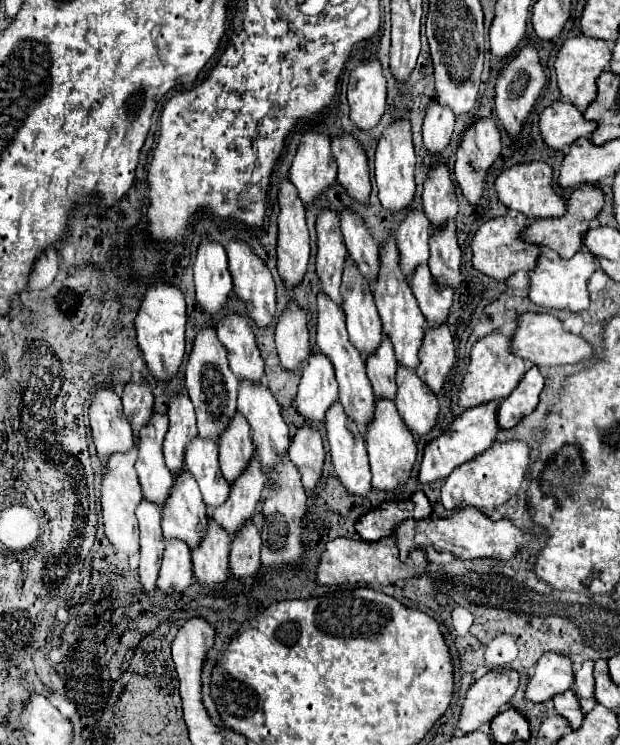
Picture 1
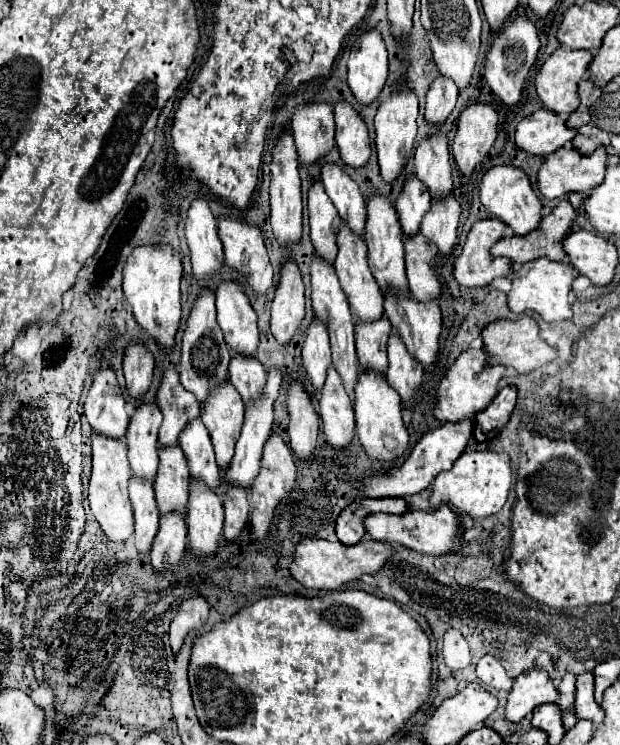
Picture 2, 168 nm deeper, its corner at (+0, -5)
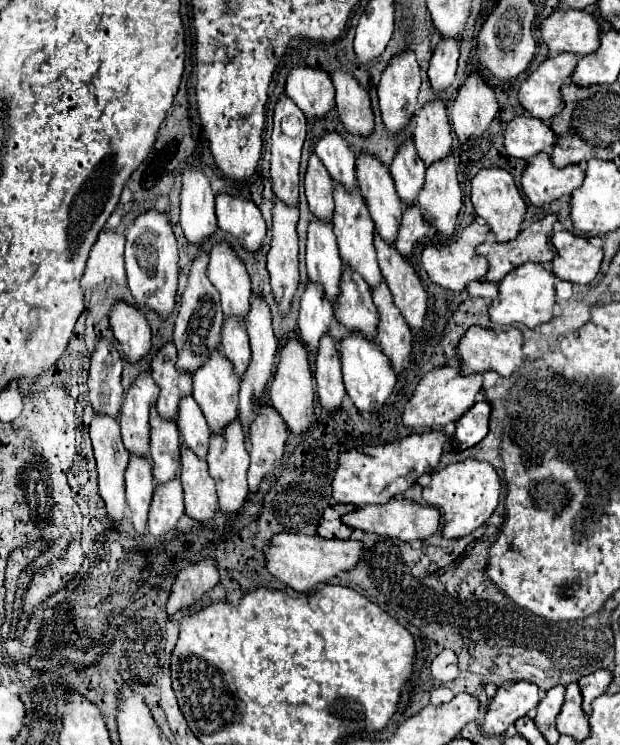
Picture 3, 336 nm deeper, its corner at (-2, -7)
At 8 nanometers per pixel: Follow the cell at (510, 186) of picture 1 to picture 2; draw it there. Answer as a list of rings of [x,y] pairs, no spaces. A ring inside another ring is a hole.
[[[493,166],[493,168],[489,168],[481,180],[479,196],[481,196],[483,206],[493,216],[497,216],[507,226],[511,226],[517,236],[523,236],[527,232],[537,230],[539,222],[543,220],[543,214],[541,214],[543,204],[541,204],[539,196],[533,192],[531,182],[521,168],[515,168],[515,166]]]

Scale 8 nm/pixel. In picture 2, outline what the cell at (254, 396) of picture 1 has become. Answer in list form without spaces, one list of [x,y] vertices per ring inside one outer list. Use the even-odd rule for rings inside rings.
[[[231,358],[229,364],[229,382],[239,390],[243,402],[255,402],[263,394],[267,382],[267,372],[257,358]]]

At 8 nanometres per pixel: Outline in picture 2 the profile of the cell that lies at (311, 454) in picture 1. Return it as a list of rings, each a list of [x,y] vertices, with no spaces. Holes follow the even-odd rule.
[[[299,382],[289,388],[289,446],[299,460],[307,460],[313,454],[317,432],[319,432],[319,416],[309,400],[309,394],[303,390]]]

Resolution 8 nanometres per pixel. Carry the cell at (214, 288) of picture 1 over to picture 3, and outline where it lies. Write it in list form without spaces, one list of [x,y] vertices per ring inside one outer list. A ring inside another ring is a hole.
[[[187,166],[181,174],[181,228],[193,244],[203,242],[217,230],[215,194],[203,170]]]

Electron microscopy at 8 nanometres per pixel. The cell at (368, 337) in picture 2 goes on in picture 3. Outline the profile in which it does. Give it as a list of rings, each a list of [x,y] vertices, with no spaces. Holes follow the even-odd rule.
[[[343,268],[341,278],[341,296],[337,298],[337,308],[333,308],[335,318],[351,332],[361,332],[365,336],[375,336],[377,332],[377,308],[371,300],[371,290],[357,276],[357,272],[349,272]]]

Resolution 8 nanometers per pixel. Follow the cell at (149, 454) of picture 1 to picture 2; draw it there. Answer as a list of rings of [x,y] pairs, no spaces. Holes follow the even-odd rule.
[[[143,404],[131,416],[127,428],[127,448],[129,464],[135,478],[155,480],[159,454],[157,454],[157,434],[161,426],[161,412],[157,404]]]

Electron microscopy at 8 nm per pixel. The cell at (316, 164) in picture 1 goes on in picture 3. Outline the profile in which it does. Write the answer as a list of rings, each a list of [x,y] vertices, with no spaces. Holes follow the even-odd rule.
[[[293,66],[287,76],[285,92],[305,112],[307,118],[319,118],[335,106],[331,76],[323,66]]]

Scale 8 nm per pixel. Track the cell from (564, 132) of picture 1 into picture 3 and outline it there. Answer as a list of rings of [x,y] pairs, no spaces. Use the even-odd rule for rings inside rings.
[[[531,116],[513,118],[503,134],[507,156],[521,160],[529,160],[537,152],[549,152],[555,140],[557,136],[553,136],[553,130],[545,122]]]

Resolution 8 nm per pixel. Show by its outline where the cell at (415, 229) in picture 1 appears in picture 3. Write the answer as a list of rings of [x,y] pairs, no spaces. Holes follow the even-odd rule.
[[[407,140],[397,148],[397,154],[389,166],[389,172],[395,180],[399,198],[405,204],[415,204],[415,200],[423,188],[425,164],[417,156],[417,148],[415,148],[413,140]]]

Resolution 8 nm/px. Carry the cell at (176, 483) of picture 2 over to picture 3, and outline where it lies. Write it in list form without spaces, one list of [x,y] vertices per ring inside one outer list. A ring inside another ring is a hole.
[[[153,408],[151,424],[151,460],[155,482],[169,482],[177,478],[179,470],[179,430],[175,420],[161,420]]]

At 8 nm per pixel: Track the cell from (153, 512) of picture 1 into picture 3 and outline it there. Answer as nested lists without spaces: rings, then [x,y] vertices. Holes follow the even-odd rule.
[[[133,456],[125,470],[125,494],[129,516],[133,526],[139,534],[147,530],[147,512],[153,496],[153,474],[151,474],[151,460],[145,456]]]

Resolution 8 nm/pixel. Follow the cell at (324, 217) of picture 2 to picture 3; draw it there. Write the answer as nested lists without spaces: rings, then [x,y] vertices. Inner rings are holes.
[[[315,152],[309,156],[303,186],[305,186],[305,196],[307,196],[309,210],[313,212],[313,216],[317,216],[321,220],[331,220],[333,218],[333,206],[335,206],[333,196],[331,196],[333,180]]]

